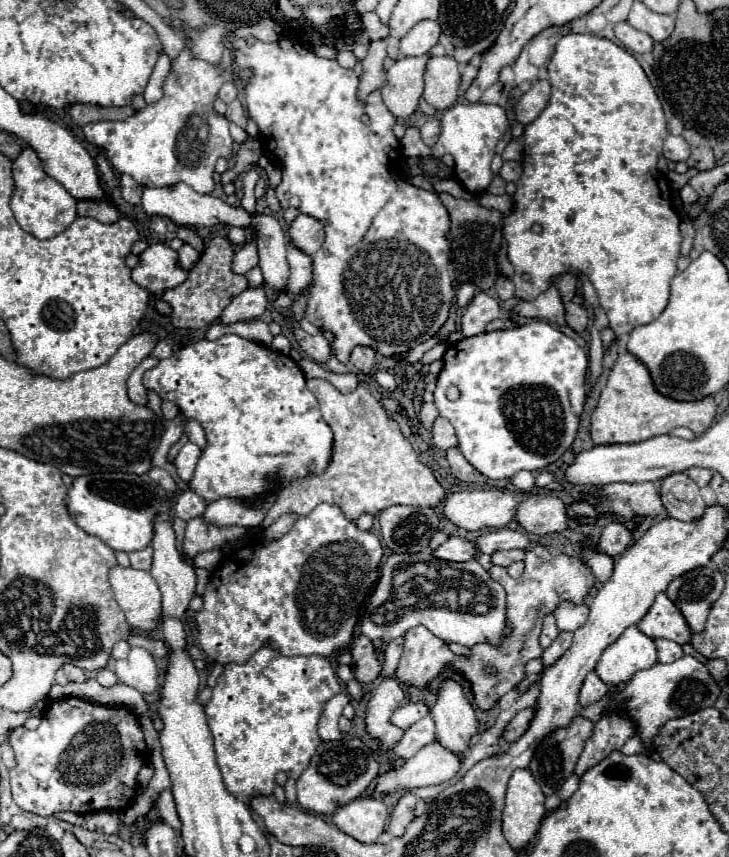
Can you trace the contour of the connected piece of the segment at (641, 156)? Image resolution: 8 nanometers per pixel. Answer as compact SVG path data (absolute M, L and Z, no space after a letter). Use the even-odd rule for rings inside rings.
M562 36L548 64L548 74L552 96L546 110L522 132L524 172L516 182L514 212L504 218L508 260L516 268L516 296L534 300L552 284L554 276L582 272L594 284L612 330L628 334L662 314L670 296L670 280L678 272L674 264L682 242L680 216L670 204L668 180L656 168L662 142L668 136L664 110L638 60L608 38ZM532 224L540 224L542 232L532 232ZM524 274L528 280L522 278Z

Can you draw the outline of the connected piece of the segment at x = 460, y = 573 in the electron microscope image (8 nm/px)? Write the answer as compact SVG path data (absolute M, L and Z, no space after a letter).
M428 548L418 554L392 554L380 568L380 580L376 584L374 594L370 596L368 610L362 620L362 634L366 634L376 646L386 646L394 640L404 636L414 626L426 626L432 634L442 638L444 642L456 642L462 646L474 644L492 644L498 646L508 634L510 628L506 624L506 592L504 588L490 578L490 574L478 564L478 560L468 562L446 562L436 558Z

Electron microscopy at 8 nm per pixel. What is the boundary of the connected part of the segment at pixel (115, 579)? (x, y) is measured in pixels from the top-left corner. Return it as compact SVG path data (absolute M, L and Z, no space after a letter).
M116 564L110 568L110 586L130 626L152 632L158 630L160 592L150 572Z

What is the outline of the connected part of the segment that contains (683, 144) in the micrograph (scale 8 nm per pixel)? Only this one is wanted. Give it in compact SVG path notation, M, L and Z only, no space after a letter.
M668 136L664 142L664 156L672 162L684 162L690 156L690 146L682 136Z

